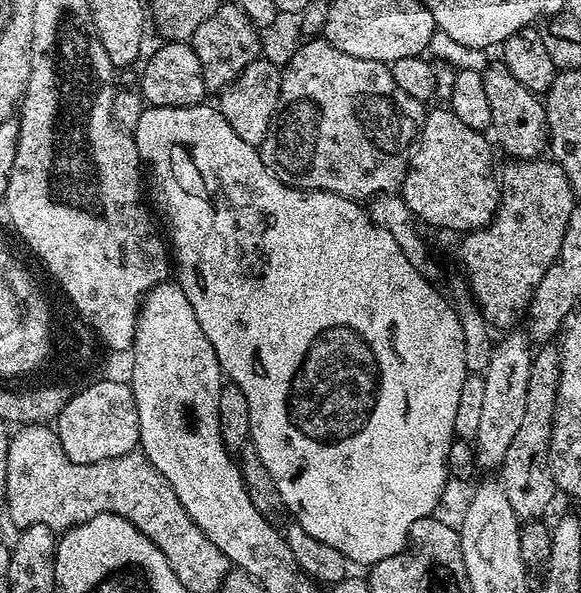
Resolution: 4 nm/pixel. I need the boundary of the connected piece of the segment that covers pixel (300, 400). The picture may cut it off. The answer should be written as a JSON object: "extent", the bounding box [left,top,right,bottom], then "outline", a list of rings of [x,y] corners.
{"extent":[132,104,468,567],"outline":[[[213,104],[189,105],[186,109],[173,109],[163,105],[146,107],[146,110],[139,115],[134,129],[132,128],[132,136],[145,168],[147,170],[150,168],[150,173],[154,176],[154,197],[158,200],[158,209],[162,212],[167,227],[170,228],[168,241],[172,246],[172,261],[176,266],[176,275],[178,271],[176,284],[182,288],[184,295],[188,295],[188,303],[192,303],[192,311],[196,311],[196,319],[200,319],[200,327],[204,327],[204,335],[208,335],[208,343],[212,343],[212,347],[216,351],[216,359],[220,363],[223,374],[233,384],[238,385],[240,391],[244,391],[244,399],[248,399],[252,448],[258,452],[260,463],[264,463],[264,467],[268,467],[268,475],[272,475],[272,483],[276,483],[276,491],[280,491],[280,499],[285,512],[287,514],[290,512],[294,516],[291,518],[300,527],[304,527],[304,531],[308,531],[308,535],[312,535],[312,539],[320,539],[320,543],[328,543],[328,547],[336,547],[336,551],[343,553],[347,562],[354,564],[355,561],[358,565],[369,567],[380,563],[380,559],[388,559],[392,555],[396,555],[401,549],[406,548],[412,523],[416,523],[416,519],[431,516],[435,512],[434,508],[437,507],[438,500],[441,499],[442,492],[446,489],[446,481],[448,482],[446,460],[448,459],[450,442],[455,440],[456,403],[460,403],[460,391],[464,387],[464,379],[468,376],[465,365],[464,335],[461,331],[461,316],[457,312],[454,314],[453,307],[434,290],[435,286],[424,280],[422,273],[416,271],[416,267],[412,267],[412,263],[408,263],[408,259],[404,259],[404,251],[400,251],[396,239],[392,239],[392,235],[388,235],[388,231],[376,227],[376,223],[370,221],[369,212],[359,202],[319,189],[293,189],[291,185],[286,185],[280,179],[276,179],[276,175],[272,175],[272,171],[268,171],[268,167],[264,167],[261,152],[255,146],[244,143],[244,139],[240,139],[240,135],[236,135],[236,131],[232,131],[232,127],[228,127],[224,115],[218,112]]]}

